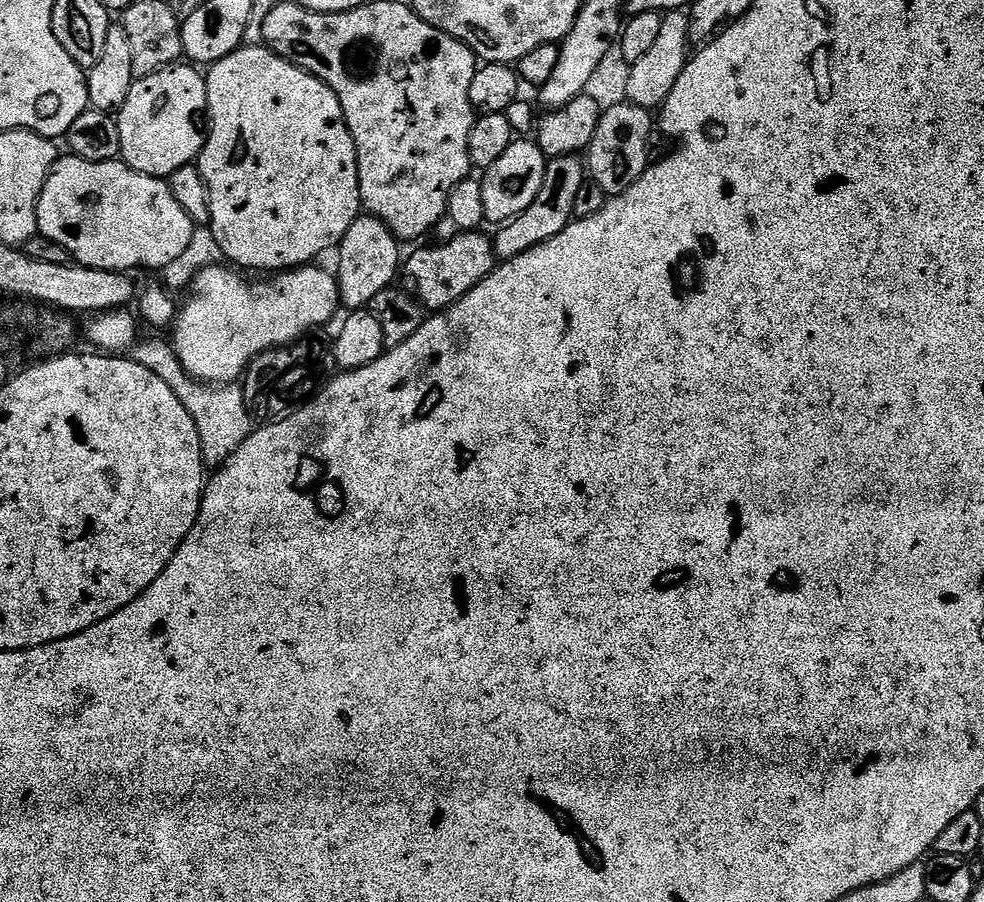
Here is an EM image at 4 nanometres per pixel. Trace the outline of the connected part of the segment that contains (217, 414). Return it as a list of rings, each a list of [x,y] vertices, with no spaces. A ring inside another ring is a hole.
[[[165,339],[143,340],[134,348],[136,363],[146,366],[146,370],[154,370],[154,374],[158,374],[158,378],[162,378],[162,382],[166,382],[166,386],[170,386],[174,394],[178,394],[178,402],[186,406],[190,418],[194,418],[194,426],[198,426],[205,469],[220,468],[228,461],[230,454],[234,454],[234,450],[238,450],[238,446],[242,446],[242,442],[246,442],[248,435],[254,431],[254,417],[248,413],[243,387],[236,382],[213,386],[196,380],[189,376],[182,366],[171,343]]]

